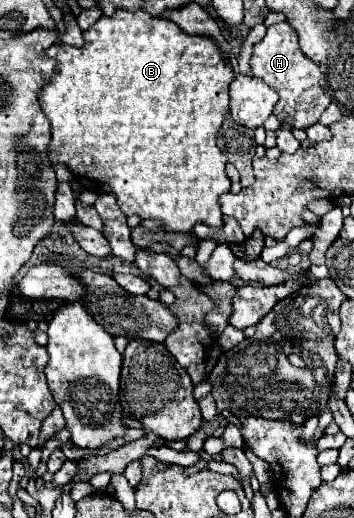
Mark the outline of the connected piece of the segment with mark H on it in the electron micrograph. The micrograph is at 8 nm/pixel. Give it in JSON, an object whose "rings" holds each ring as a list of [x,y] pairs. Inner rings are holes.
{"rings":[[[277,22],[269,26],[265,38],[253,46],[251,72],[261,80],[265,80],[279,94],[279,102],[273,112],[279,116],[281,122],[289,120],[293,128],[307,128],[315,124],[321,112],[331,102],[331,98],[325,96],[323,88],[319,86],[319,76],[321,76],[319,64],[309,60],[301,52],[297,44],[297,32],[291,28],[289,22]]]}

